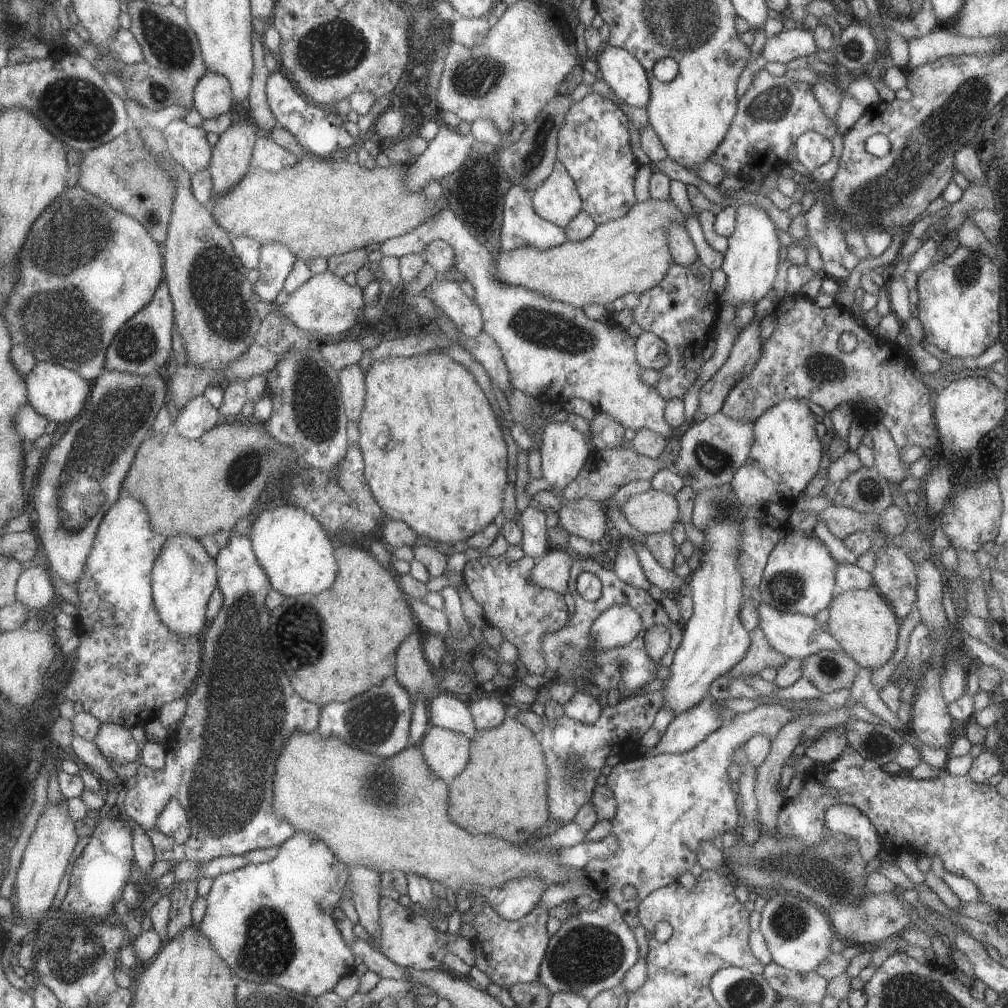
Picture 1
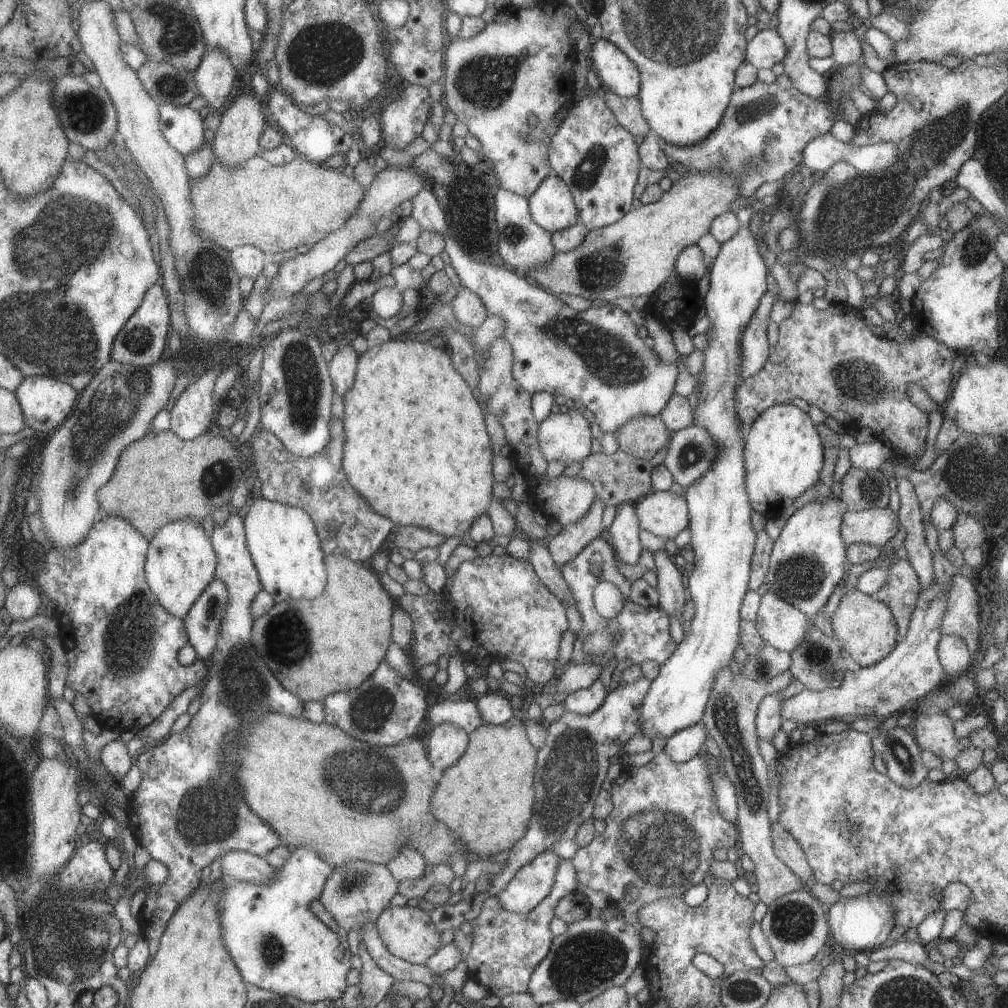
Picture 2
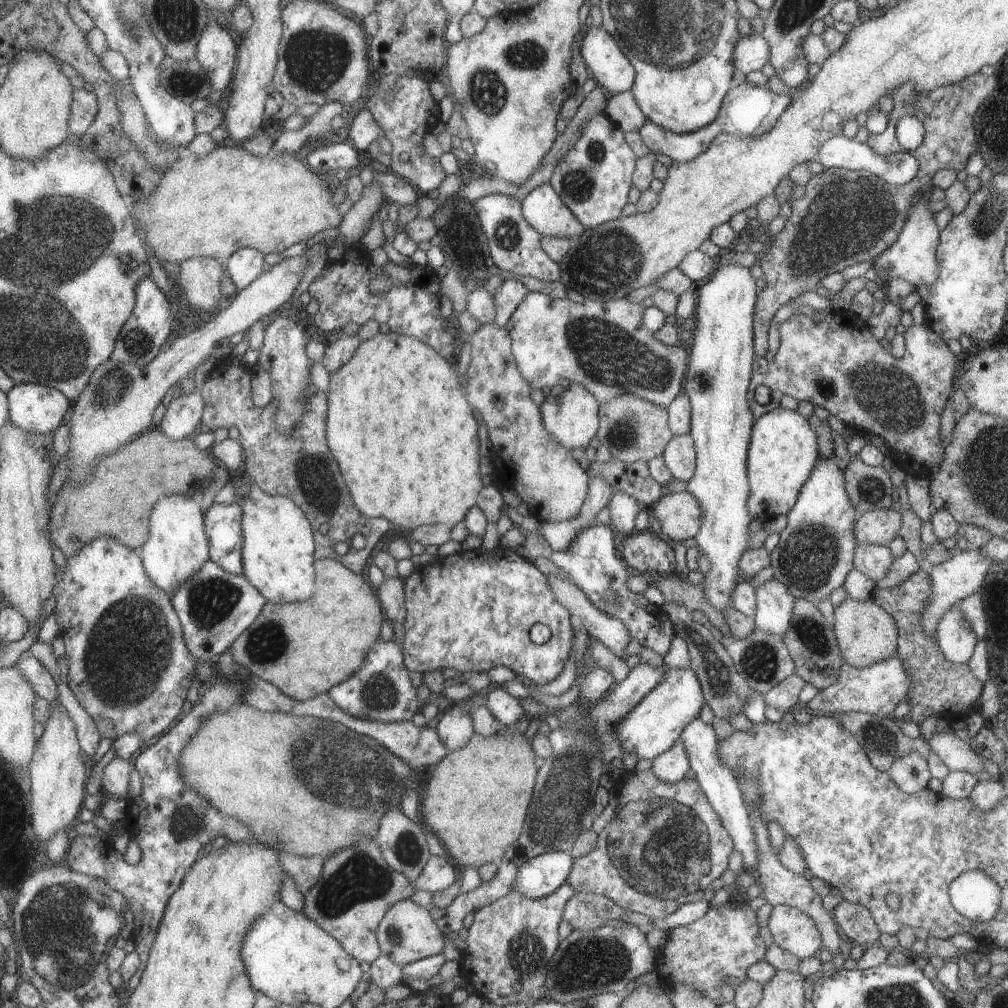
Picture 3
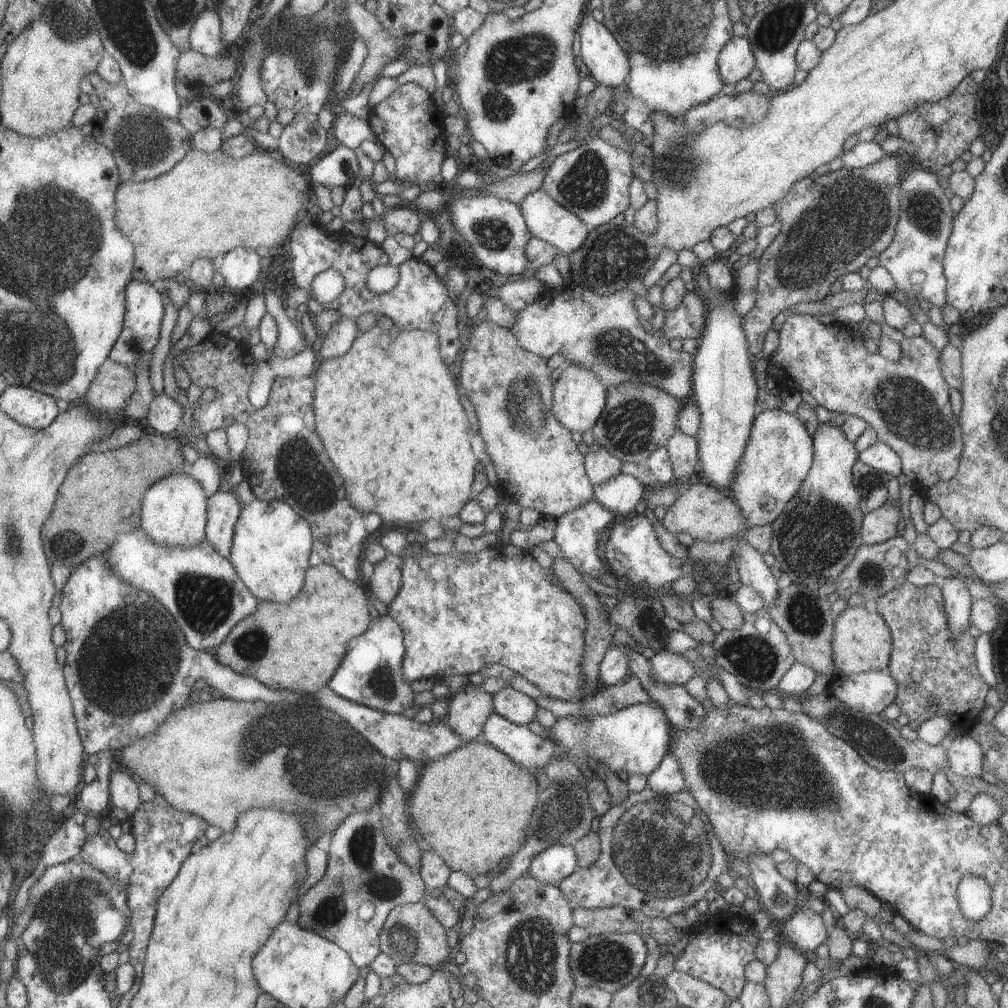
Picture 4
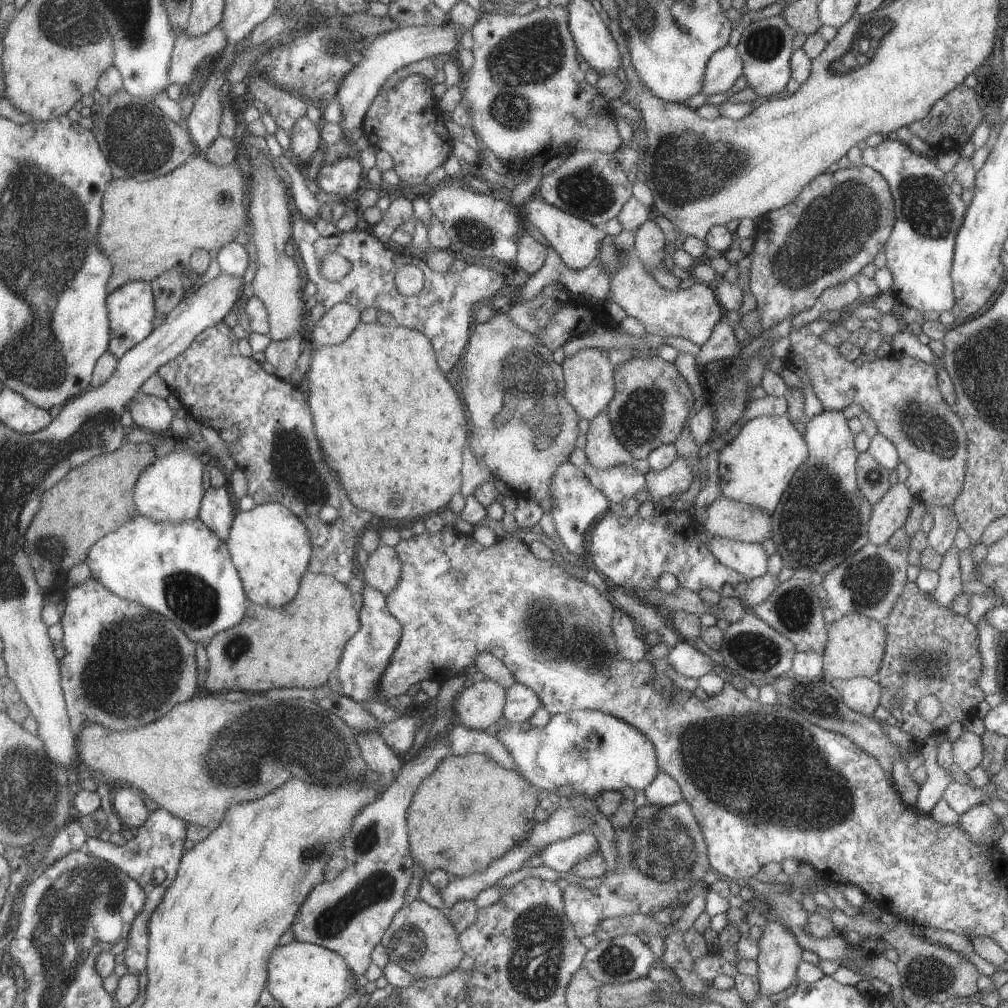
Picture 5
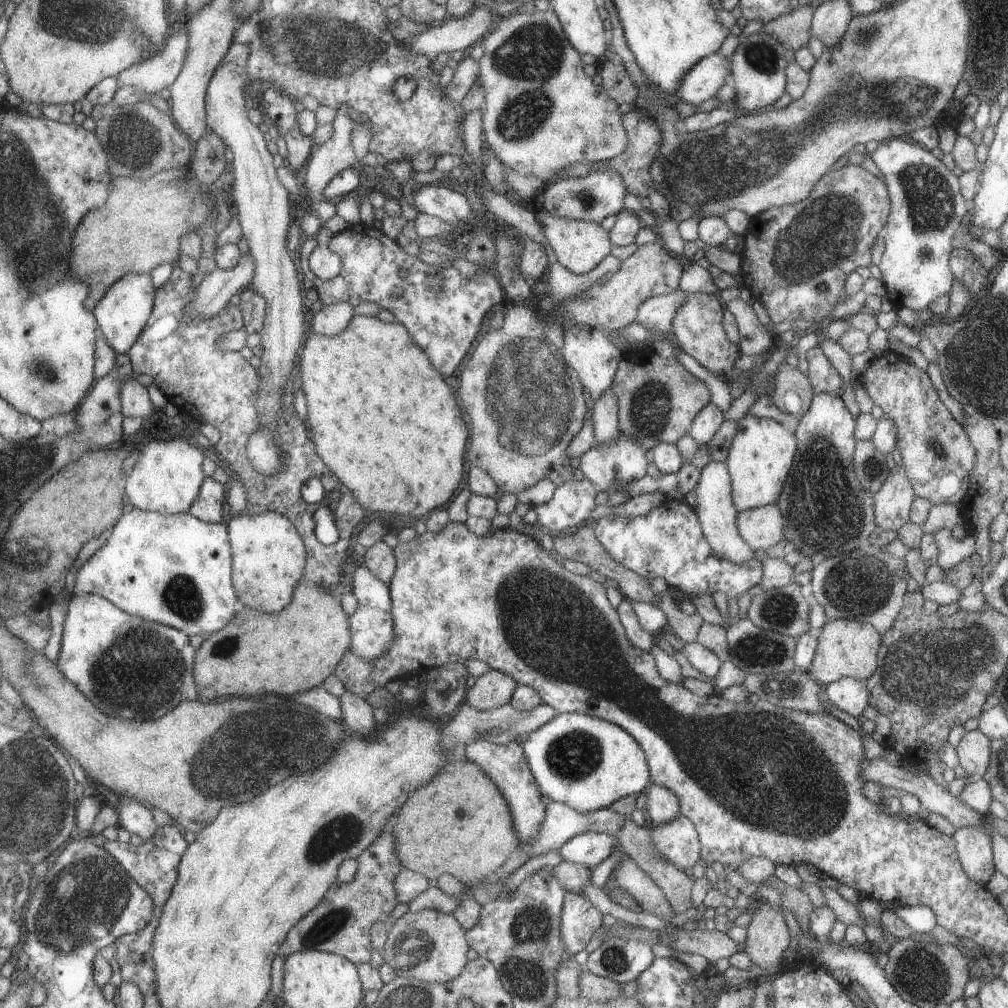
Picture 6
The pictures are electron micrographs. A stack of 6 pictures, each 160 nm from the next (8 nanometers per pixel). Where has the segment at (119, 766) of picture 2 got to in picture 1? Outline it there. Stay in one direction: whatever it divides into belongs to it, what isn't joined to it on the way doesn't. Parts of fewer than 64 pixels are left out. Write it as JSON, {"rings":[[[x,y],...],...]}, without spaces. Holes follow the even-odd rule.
{"rings":[[[102,723],[94,741],[101,752],[116,764],[140,760],[137,740],[131,736],[131,729],[118,724]]]}

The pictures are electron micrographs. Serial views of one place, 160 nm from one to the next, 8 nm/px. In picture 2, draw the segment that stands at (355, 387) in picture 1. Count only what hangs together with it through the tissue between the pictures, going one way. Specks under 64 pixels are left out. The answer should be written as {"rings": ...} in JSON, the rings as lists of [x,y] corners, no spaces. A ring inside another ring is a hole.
{"rings":[[[351,345],[340,346],[327,363],[329,376],[335,394],[343,396],[352,385],[358,354]]]}

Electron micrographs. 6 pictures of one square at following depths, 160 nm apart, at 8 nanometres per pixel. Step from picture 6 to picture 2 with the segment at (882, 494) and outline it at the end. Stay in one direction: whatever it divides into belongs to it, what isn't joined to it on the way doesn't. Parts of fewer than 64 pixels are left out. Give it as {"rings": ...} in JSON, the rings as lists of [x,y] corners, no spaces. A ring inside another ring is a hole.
{"rings":[[[889,507],[864,511],[845,511],[840,535],[846,545],[862,542],[880,547],[899,530],[898,514]]]}

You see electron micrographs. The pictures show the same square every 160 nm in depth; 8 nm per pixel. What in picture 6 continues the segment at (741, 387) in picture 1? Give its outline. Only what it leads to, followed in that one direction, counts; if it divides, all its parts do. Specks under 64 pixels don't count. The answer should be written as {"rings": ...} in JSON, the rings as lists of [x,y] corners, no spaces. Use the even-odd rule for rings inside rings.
{"rings":[[[818,346],[809,348],[806,352],[807,371],[811,388],[814,393],[826,392],[841,395],[841,378],[829,360],[825,358]],[[884,352],[880,357],[874,357],[865,373],[859,378],[861,386],[871,399],[872,404],[879,406],[896,428],[896,448],[902,456],[902,467],[906,479],[911,483],[914,496],[923,497],[932,505],[941,503],[961,504],[968,491],[970,472],[976,457],[975,449],[966,435],[963,426],[951,417],[947,408],[939,401],[935,387],[931,385],[927,373],[908,362],[902,355]]]}

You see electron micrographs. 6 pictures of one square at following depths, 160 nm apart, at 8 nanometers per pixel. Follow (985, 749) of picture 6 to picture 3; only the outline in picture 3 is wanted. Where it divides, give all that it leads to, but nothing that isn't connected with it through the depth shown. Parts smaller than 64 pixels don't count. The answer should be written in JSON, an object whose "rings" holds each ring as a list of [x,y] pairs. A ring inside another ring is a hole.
{"rings":[[[952,730],[942,733],[935,733],[928,741],[930,750],[933,751],[950,771],[963,771],[972,775],[983,770],[983,759],[977,750],[972,750],[969,744],[959,739]]]}

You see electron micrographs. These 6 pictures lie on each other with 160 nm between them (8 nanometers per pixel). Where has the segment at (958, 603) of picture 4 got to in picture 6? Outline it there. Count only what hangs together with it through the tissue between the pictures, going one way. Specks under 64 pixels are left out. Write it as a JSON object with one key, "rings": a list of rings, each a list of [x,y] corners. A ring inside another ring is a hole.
{"rings":[[[940,528],[931,534],[935,541],[938,557],[936,563],[941,569],[951,568],[960,560],[968,559],[975,551],[974,538],[968,534],[962,541],[955,540],[949,529]]]}

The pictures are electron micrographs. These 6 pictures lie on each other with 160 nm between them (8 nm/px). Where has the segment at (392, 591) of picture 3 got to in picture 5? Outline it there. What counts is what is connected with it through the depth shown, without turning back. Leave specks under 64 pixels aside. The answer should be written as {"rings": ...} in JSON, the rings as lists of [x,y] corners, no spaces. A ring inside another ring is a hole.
{"rings":[[[383,543],[368,554],[362,568],[363,582],[386,595],[397,584],[401,563],[394,548]]]}

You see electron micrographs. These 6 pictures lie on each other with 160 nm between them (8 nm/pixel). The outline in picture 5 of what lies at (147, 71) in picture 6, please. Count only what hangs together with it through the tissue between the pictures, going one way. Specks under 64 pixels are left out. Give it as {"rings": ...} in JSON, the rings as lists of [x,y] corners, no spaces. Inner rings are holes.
{"rings":[[[220,24],[200,37],[194,37],[187,31],[178,35],[172,54],[170,82],[186,89],[204,60],[217,59],[225,43],[226,38]]]}

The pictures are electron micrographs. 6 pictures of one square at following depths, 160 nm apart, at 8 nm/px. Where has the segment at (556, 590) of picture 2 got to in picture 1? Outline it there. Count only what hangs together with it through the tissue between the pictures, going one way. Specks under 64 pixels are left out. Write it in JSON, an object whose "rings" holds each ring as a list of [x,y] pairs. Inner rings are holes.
{"rings":[[[529,505],[521,514],[517,514],[516,519],[522,532],[522,551],[525,555],[539,560],[551,545],[545,533],[547,530],[543,512]]]}

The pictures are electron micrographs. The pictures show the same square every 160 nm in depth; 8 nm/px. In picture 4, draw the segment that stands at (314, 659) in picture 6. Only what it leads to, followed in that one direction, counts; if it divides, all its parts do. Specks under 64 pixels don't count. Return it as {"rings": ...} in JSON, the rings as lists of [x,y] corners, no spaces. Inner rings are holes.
{"rings":[[[320,564],[308,567],[301,590],[289,602],[260,601],[251,615],[244,616],[215,650],[216,661],[244,677],[253,677],[270,690],[289,689],[301,694],[318,694],[340,663],[351,637],[365,632],[370,623],[363,590],[343,578],[335,568]]]}

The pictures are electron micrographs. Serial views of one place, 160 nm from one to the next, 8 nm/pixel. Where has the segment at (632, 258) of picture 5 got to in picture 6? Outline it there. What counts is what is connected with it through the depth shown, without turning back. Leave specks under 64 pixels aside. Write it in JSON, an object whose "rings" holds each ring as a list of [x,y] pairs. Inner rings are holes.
{"rings":[[[689,293],[685,302],[675,311],[672,317],[671,331],[677,339],[679,348],[693,357],[706,371],[720,377],[722,382],[729,385],[741,381],[749,371],[741,371],[733,367],[735,358],[740,350],[738,345],[730,343],[721,327],[721,317],[724,310],[723,303],[718,295],[707,293]]]}

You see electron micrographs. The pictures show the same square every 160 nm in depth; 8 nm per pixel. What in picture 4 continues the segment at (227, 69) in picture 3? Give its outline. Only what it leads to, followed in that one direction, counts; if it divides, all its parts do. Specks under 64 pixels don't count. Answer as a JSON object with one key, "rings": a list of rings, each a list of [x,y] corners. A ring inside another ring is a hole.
{"rings":[[[205,7],[190,34],[192,49],[206,57],[221,55],[229,48],[220,41],[221,23],[217,8]]]}

